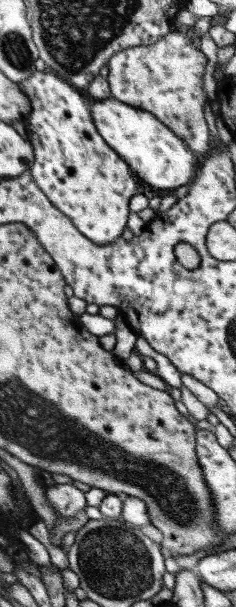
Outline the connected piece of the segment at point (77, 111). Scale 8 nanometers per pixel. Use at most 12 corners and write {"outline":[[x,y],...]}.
{"outline":[[47,70],[31,108],[32,182],[89,242],[113,244],[138,182],[76,87]]}

